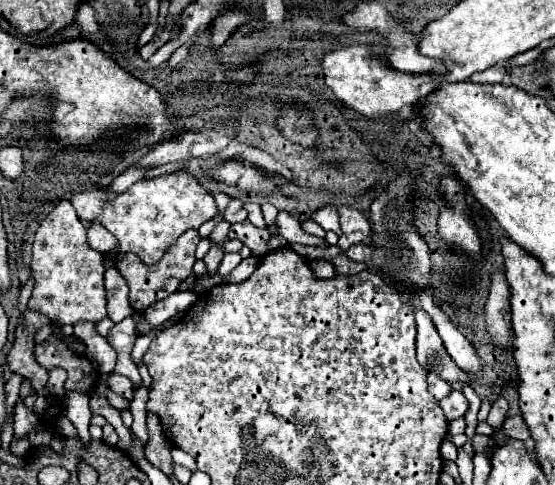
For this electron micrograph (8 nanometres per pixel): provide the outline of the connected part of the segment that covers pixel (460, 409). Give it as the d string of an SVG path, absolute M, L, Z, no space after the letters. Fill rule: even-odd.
M451 391L445 399L439 401L439 405L441 405L441 409L443 409L443 413L447 415L449 421L453 421L457 417L463 417L469 409L469 403L467 403L467 399L461 391Z

